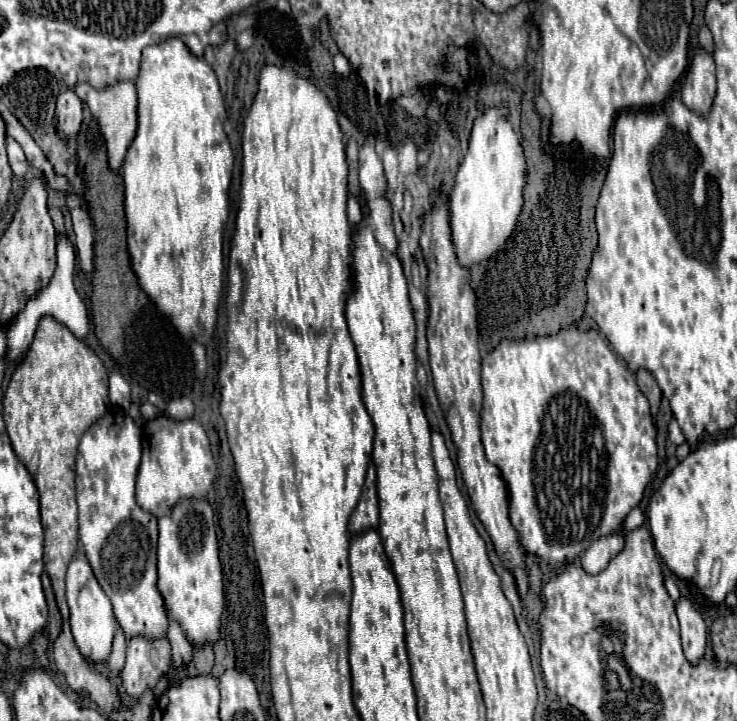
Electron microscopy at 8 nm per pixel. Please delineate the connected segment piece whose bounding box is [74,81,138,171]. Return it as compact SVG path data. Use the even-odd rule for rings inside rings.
M118 81L118 83L112 83L104 89L94 89L90 83L78 83L74 87L76 95L90 107L92 115L98 119L98 125L104 133L104 139L106 139L106 147L108 147L108 159L110 159L110 167L114 171L120 171L122 167L122 159L124 159L124 153L128 149L128 145L132 143L134 139L134 133L136 133L136 87L132 81Z

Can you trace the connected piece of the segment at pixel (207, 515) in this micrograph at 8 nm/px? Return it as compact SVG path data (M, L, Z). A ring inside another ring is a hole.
M180 499L168 515L158 517L158 589L168 615L180 623L188 641L206 643L218 639L224 607L224 581L218 559L214 511L208 501Z

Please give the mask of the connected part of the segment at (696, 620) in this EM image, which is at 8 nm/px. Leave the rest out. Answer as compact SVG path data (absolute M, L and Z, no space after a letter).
M680 599L676 603L676 613L680 619L684 655L690 663L696 663L706 649L706 623L690 599Z

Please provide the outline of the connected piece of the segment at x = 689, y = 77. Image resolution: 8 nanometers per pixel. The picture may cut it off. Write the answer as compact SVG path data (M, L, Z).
M698 49L690 61L690 69L684 75L680 97L682 103L698 115L708 115L712 99L716 95L714 57L706 49Z

